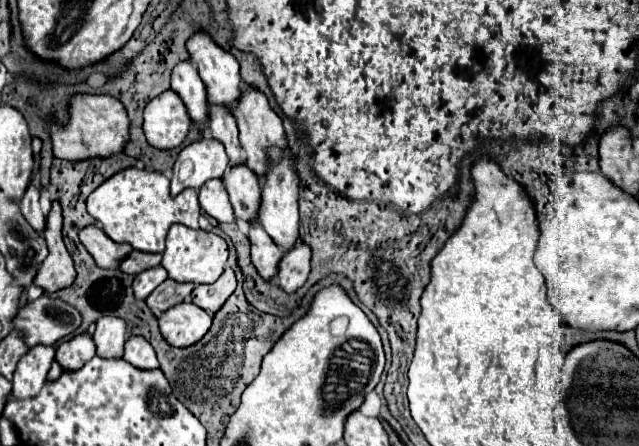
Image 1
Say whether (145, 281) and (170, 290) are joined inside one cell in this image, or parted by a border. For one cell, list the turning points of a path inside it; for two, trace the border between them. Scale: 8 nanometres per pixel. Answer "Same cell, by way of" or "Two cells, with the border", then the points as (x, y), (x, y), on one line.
Two cells, with the border (146, 301), (146, 298), (148, 298), (148, 296), (151, 296), (151, 293), (160, 284), (163, 284), (164, 280), (167, 280), (169, 277)

